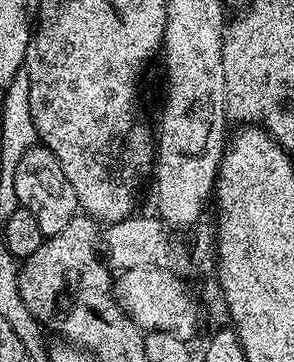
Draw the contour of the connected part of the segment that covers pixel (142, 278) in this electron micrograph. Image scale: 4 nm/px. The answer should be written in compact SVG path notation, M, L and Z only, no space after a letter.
M154 266L126 270L115 277L114 295L120 309L145 333L169 332L174 338L191 341L200 324L200 316L196 313L195 302L188 297L187 290L176 276L179 275L167 268Z

